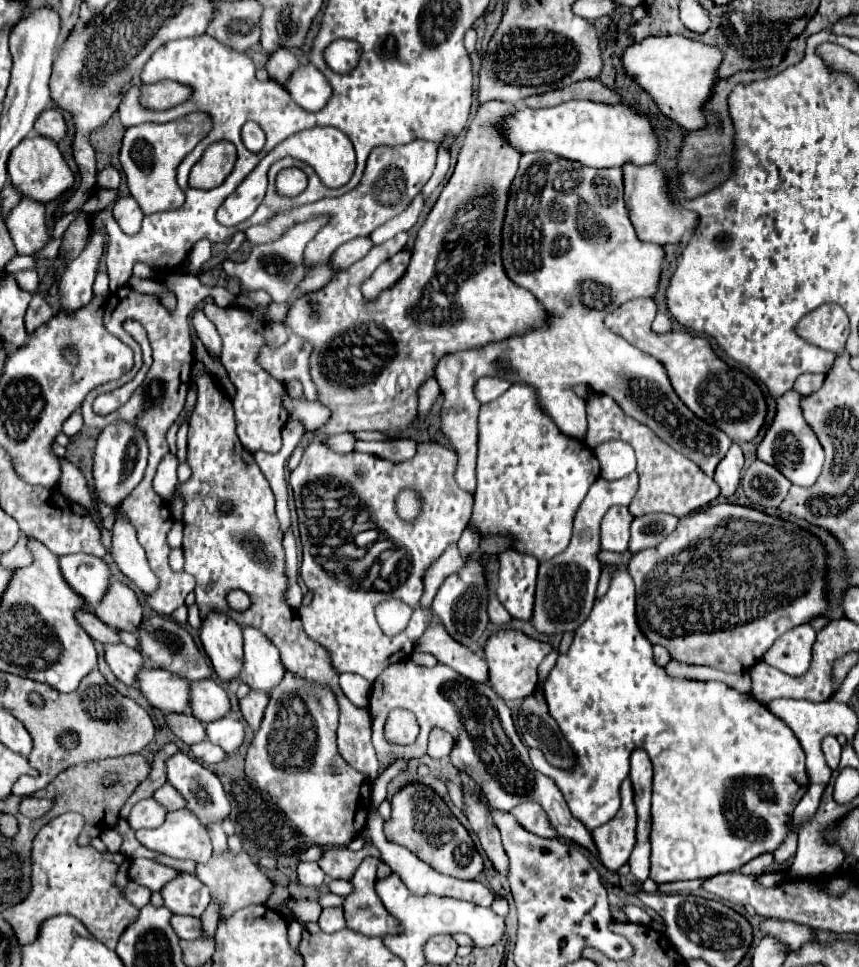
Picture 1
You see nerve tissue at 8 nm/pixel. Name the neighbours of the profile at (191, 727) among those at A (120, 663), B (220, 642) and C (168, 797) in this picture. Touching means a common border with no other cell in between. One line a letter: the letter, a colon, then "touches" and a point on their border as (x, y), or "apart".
A: apart
B: apart
C: apart

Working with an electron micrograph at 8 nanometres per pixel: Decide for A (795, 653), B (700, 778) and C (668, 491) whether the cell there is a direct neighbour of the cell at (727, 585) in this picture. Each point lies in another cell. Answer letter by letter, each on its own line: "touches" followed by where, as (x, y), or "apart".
A: touches (781, 635)
B: touches (635, 607)
C: touches (694, 511)

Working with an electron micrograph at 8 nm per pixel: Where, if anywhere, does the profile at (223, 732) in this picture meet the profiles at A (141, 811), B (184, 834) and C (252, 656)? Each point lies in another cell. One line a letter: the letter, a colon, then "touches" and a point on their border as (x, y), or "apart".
A: apart
B: apart
C: apart

